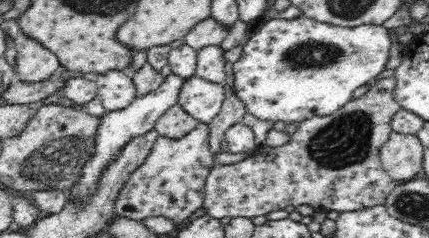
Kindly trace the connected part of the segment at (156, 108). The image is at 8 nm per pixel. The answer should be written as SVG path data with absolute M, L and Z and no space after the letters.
M171 73L167 78L164 78L164 81L157 90L141 98L135 97L129 106L121 110L108 111L102 116L97 135L95 135L95 139L93 139L93 152L91 152L91 156L87 158L87 162L83 164L81 174L77 174L75 182L67 188L67 202L80 209L90 201L90 198L98 189L100 178L104 175L103 171L109 165L112 165L112 162L118 157L122 148L128 145L128 142L131 142L135 137L154 131L156 123L159 121L159 118L163 116L163 113L178 103L179 88L183 86L183 82L185 81L186 80L180 76Z

